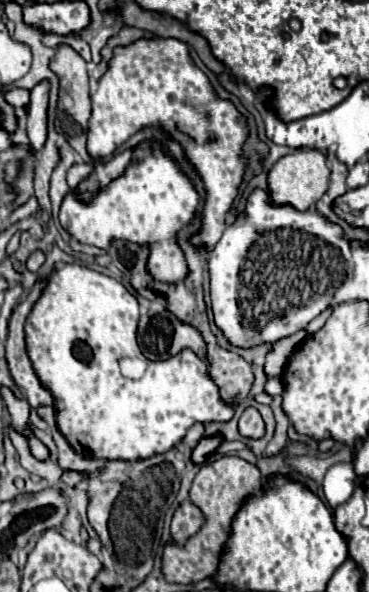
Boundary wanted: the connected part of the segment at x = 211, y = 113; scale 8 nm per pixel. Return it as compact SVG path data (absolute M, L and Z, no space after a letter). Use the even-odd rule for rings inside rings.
M142 38L114 48L108 60L108 72L98 80L98 88L92 94L88 154L94 160L106 158L140 128L162 126L171 139L181 144L204 180L206 204L202 232L192 238L192 244L204 244L206 250L212 250L226 228L226 216L238 196L246 170L242 146L250 128L239 116L236 106L230 100L218 98L208 76L196 68L186 42L176 38ZM187 136L192 140L187 140ZM214 138L216 142L212 142Z

